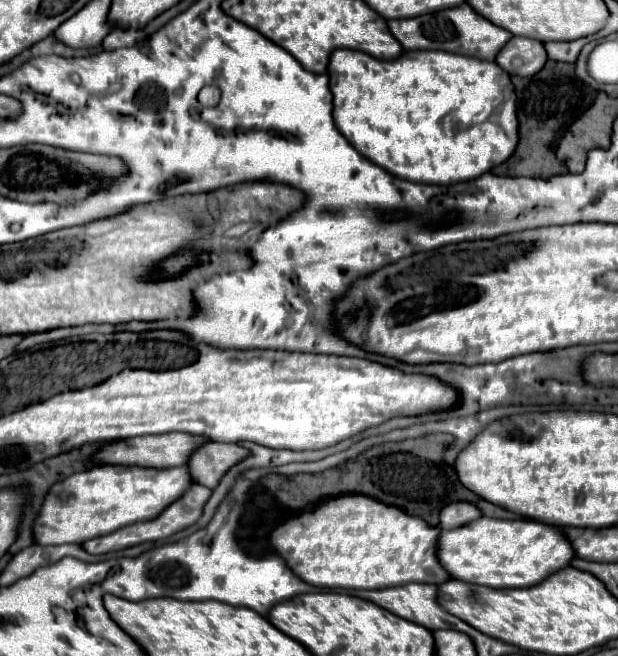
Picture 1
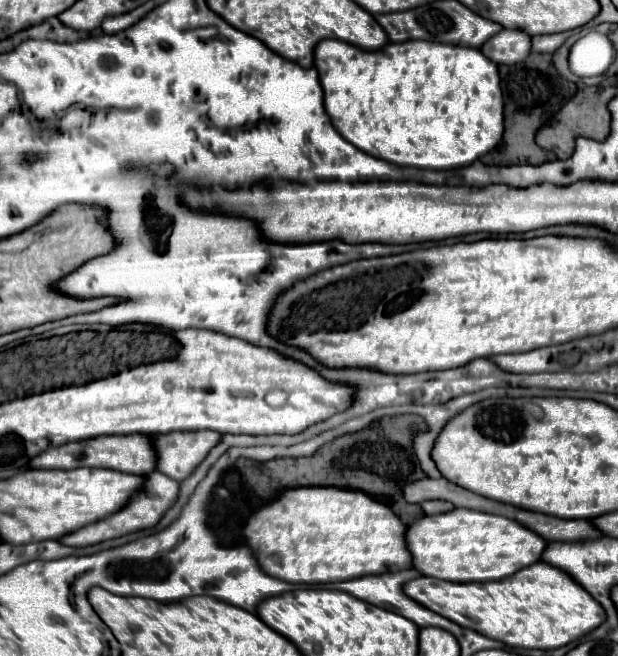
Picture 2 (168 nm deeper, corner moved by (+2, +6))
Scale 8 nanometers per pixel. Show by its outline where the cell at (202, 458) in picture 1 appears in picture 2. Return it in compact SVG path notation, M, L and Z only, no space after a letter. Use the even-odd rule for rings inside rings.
M212 430L154 434L150 436L150 442L156 452L156 470L180 482L192 474L194 466L198 466L218 440L220 434Z

